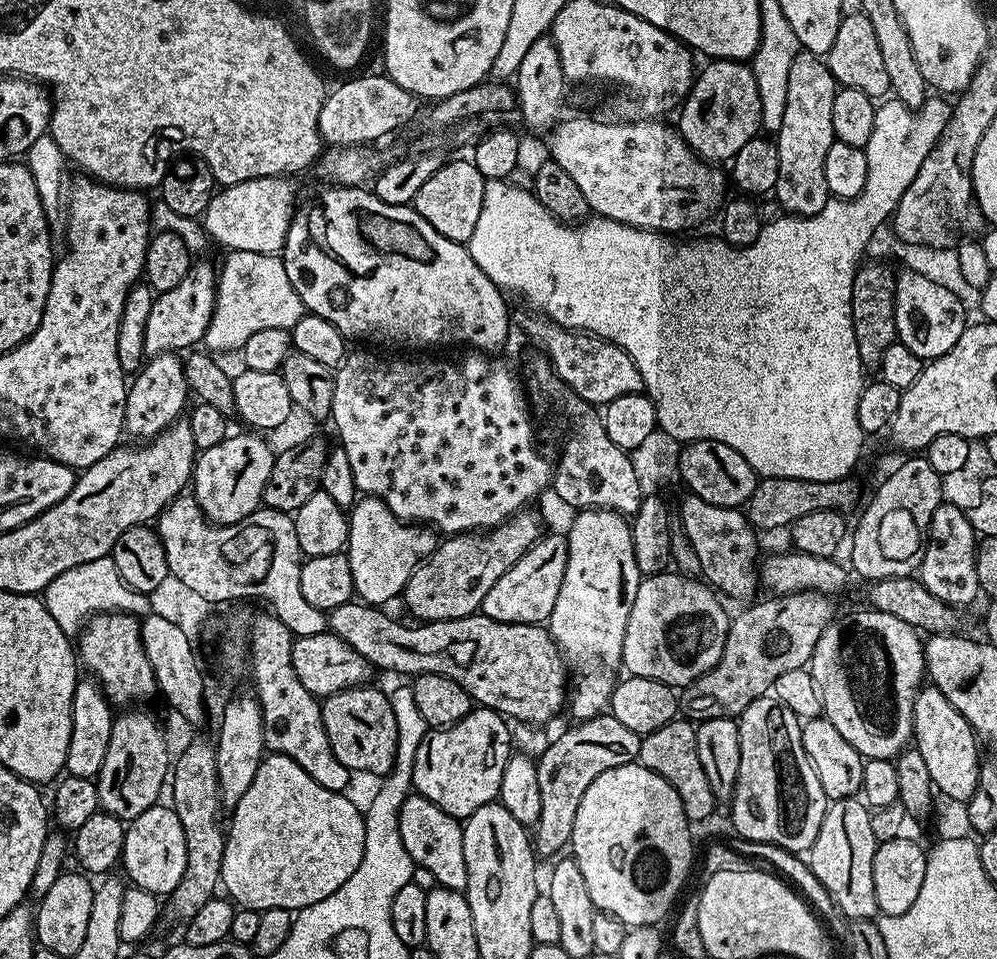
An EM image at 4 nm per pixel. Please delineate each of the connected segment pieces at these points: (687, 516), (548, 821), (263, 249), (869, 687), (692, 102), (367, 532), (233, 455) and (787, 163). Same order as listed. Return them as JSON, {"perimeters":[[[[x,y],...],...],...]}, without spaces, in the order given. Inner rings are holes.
{"perimeters":[[[[691,494],[685,497],[680,504],[678,524],[684,529],[686,538],[690,538],[690,546],[694,546],[694,554],[698,554],[703,579],[717,593],[725,597],[733,596],[736,600],[745,599],[744,601],[752,598],[747,596],[754,595],[756,588],[758,589],[757,533],[749,524],[747,515],[740,508],[714,506]]],[[[601,714],[581,720],[571,725],[560,737],[553,739],[540,759],[536,760],[538,770],[538,791],[542,794],[542,808],[538,810],[538,818],[531,837],[532,847],[537,857],[552,856],[556,858],[560,852],[569,847],[572,839],[572,823],[578,814],[578,802],[582,802],[582,794],[586,794],[586,786],[598,778],[606,770],[614,770],[614,766],[635,764],[640,759],[641,737],[634,730],[622,726],[618,718],[611,714]]],[[[287,175],[263,176],[221,187],[204,211],[203,231],[211,239],[213,236],[224,250],[253,252],[263,256],[279,253],[298,207],[296,188],[288,180],[291,179]]],[[[867,611],[852,612],[844,617],[841,615],[833,619],[826,630],[822,630],[822,638],[818,638],[818,646],[814,646],[810,671],[816,689],[820,691],[824,719],[838,729],[838,734],[854,746],[859,756],[869,760],[892,760],[909,747],[913,739],[914,698],[926,680],[924,646],[921,633],[902,622],[902,618],[894,618],[894,614],[885,612]]],[[[712,58],[705,64],[701,72],[699,69],[695,73],[692,89],[679,105],[678,131],[701,160],[728,162],[761,131],[758,83],[751,67],[739,60]]],[[[361,495],[350,509],[348,516],[348,543],[346,555],[350,562],[350,574],[354,574],[355,595],[365,604],[384,606],[387,600],[401,595],[410,578],[425,558],[433,552],[438,543],[438,536],[431,527],[421,526],[415,522],[400,520],[376,496]]],[[[244,430],[241,436],[229,434],[225,440],[218,442],[218,446],[205,448],[197,455],[190,492],[203,510],[204,517],[212,523],[237,524],[261,507],[274,451],[260,436],[263,435],[248,430]]],[[[801,50],[790,66],[787,83],[785,114],[782,124],[775,133],[774,143],[778,150],[780,165],[778,166],[778,182],[774,189],[774,197],[781,204],[785,213],[794,216],[813,216],[826,206],[830,193],[826,186],[826,154],[830,150],[834,134],[834,98],[838,91],[836,79],[830,74],[827,63],[812,52]]]]}

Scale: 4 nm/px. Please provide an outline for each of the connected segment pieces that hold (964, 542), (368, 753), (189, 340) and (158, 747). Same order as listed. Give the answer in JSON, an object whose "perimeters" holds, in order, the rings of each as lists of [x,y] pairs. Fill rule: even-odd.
{"perimeters":[[[[941,502],[934,510],[928,527],[924,555],[920,558],[918,579],[944,604],[961,606],[981,595],[976,569],[976,546],[978,534],[968,521],[968,513],[956,505]]],[[[372,687],[347,688],[333,696],[325,696],[320,705],[320,713],[334,758],[338,758],[338,762],[342,762],[349,773],[370,771],[371,774],[385,777],[396,761],[398,726],[394,722],[389,693],[379,692]]],[[[204,258],[193,259],[190,270],[186,270],[186,278],[182,278],[182,282],[178,282],[178,286],[174,286],[174,290],[159,293],[153,299],[150,306],[150,318],[146,318],[145,357],[157,356],[163,352],[179,353],[181,351],[180,348],[192,350],[203,341],[206,330],[210,326],[210,318],[214,314],[214,306],[216,305],[218,268],[215,263],[212,265],[210,261],[200,259]]],[[[124,710],[112,721],[110,746],[106,750],[106,762],[95,777],[101,809],[125,822],[138,818],[146,810],[157,807],[160,791],[165,791],[170,776],[170,756],[168,744],[160,724],[148,712]]]]}

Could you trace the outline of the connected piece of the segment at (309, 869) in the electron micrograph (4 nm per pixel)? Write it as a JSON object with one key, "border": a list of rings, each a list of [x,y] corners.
{"border":[[[265,755],[258,766],[258,774],[254,774],[254,782],[250,782],[250,790],[246,790],[246,794],[242,794],[238,806],[231,809],[230,816],[232,816],[232,821],[227,821],[226,824],[220,884],[229,892],[225,893],[239,907],[252,908],[255,912],[263,913],[275,908],[299,910],[306,906],[314,906],[314,902],[322,902],[322,898],[330,898],[330,894],[334,894],[334,890],[338,890],[338,886],[342,886],[342,882],[346,882],[346,878],[350,878],[350,874],[354,874],[354,870],[358,870],[358,862],[362,862],[364,814],[355,808],[354,803],[347,799],[344,792],[326,790],[326,786],[318,786],[318,782],[314,782],[314,778],[310,778],[310,774],[306,774],[306,770],[302,770],[302,766],[298,766],[298,762],[294,762],[294,758],[289,756]]]}

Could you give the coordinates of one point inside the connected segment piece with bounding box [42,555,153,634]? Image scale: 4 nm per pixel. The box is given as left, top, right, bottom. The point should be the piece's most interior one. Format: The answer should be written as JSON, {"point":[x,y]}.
{"point":[73,598]}

